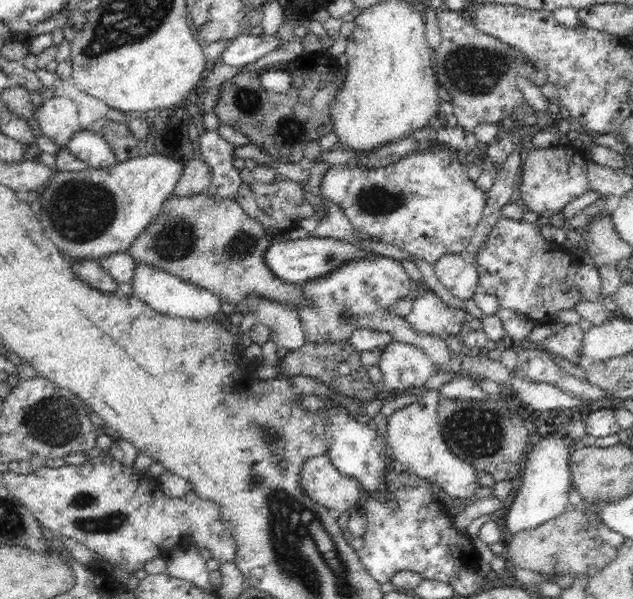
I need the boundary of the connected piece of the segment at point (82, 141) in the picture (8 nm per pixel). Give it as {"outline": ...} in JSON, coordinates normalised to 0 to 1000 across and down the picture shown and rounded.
{"outline":[[[126,217],[106,237],[114,259],[136,269],[145,282],[172,282],[186,272],[175,244],[142,217]]]}

